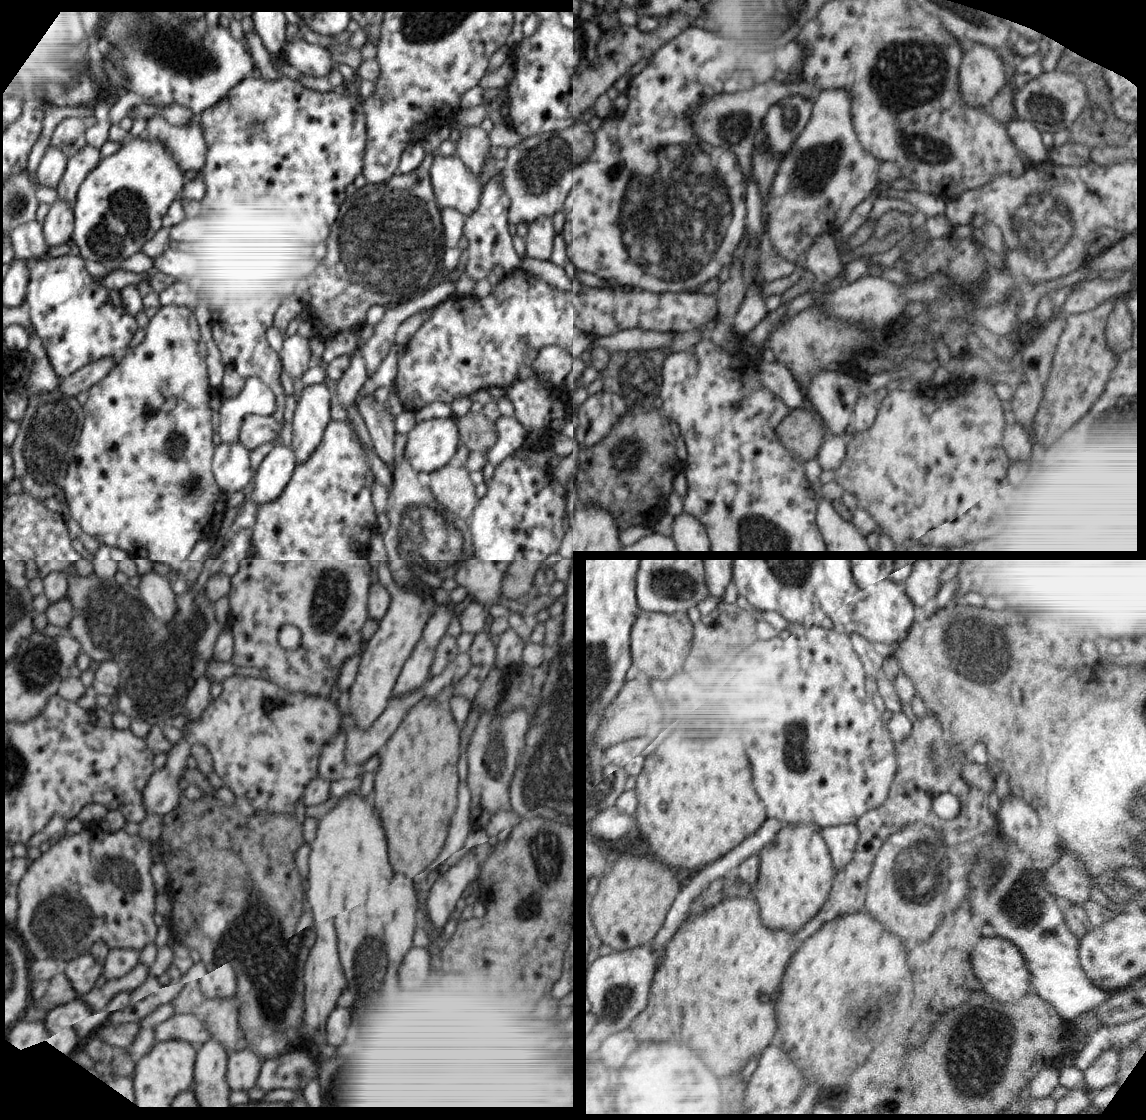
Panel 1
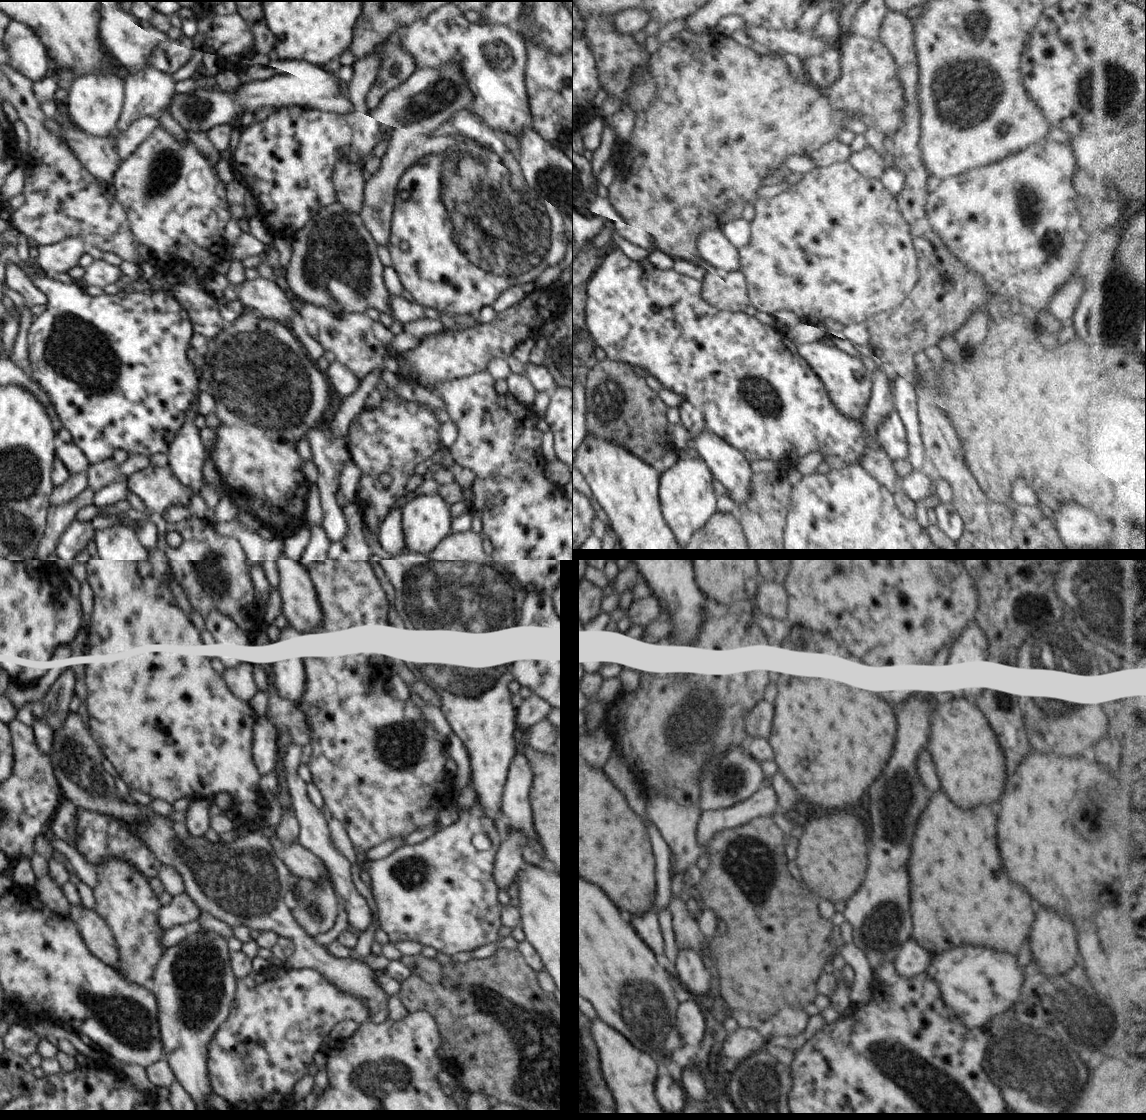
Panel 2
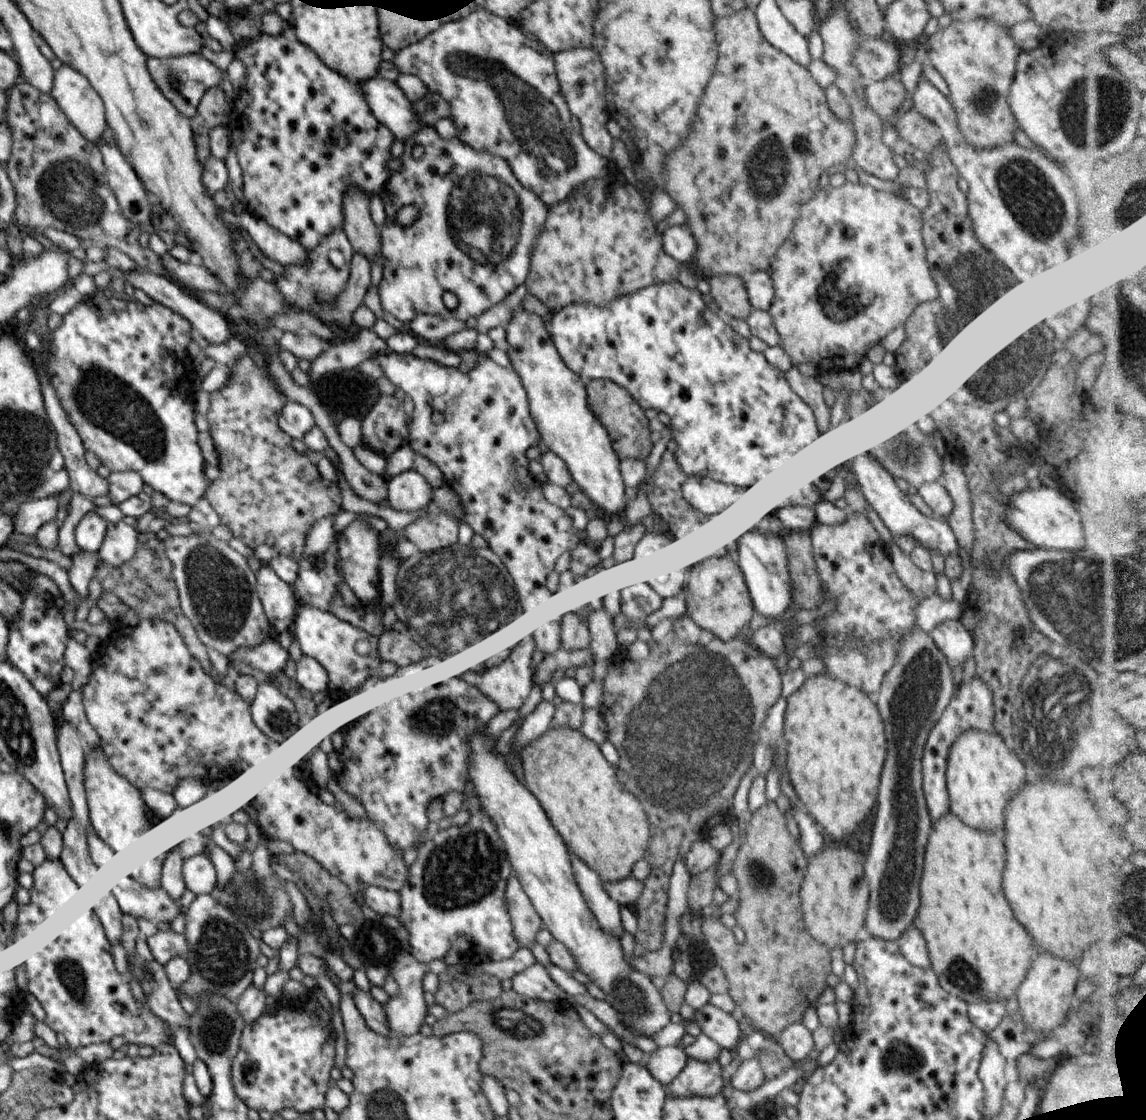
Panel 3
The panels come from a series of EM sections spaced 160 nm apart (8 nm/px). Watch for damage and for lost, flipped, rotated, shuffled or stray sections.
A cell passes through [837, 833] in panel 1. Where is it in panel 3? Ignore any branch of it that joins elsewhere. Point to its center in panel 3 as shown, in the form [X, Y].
[952, 637]

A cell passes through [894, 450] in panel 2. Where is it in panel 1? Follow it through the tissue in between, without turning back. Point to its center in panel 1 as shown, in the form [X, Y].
[751, 496]

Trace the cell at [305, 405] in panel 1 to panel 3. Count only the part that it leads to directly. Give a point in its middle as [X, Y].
[321, 636]

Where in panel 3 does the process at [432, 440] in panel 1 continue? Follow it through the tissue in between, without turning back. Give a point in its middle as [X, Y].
[408, 491]

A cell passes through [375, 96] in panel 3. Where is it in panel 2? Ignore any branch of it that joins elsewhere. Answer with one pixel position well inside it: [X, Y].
[200, 110]

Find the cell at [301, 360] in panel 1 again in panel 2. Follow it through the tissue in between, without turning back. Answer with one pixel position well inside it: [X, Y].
[264, 555]

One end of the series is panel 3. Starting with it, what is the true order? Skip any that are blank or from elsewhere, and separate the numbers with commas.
3, 2, 1

